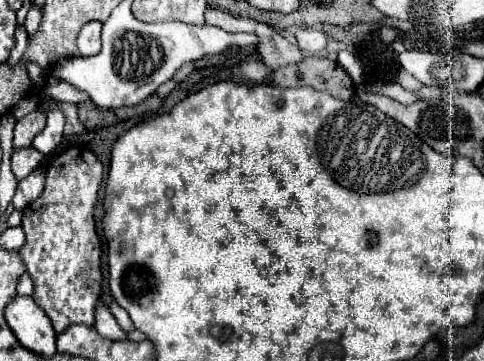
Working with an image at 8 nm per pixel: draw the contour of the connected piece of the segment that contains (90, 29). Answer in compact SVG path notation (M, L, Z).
M89 21L77 35L77 49L83 57L97 55L101 51L101 25L99 21Z

